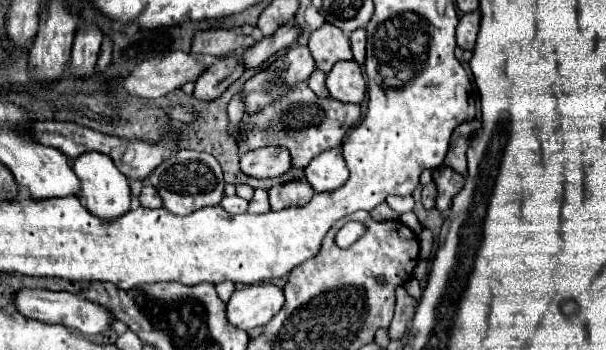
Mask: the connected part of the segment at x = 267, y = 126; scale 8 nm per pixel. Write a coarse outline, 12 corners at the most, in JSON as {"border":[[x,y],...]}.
{"border":[[297,83],[259,115],[237,145],[287,147],[303,169],[343,143],[361,107]]}

